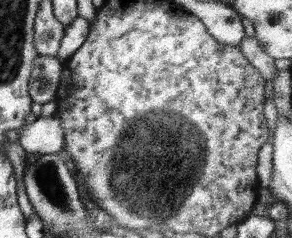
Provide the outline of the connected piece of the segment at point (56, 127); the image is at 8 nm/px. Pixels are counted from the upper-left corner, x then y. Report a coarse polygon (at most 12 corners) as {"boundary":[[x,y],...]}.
{"boundary":[[42,116],[20,130],[18,144],[39,157],[65,147],[59,117]]}

